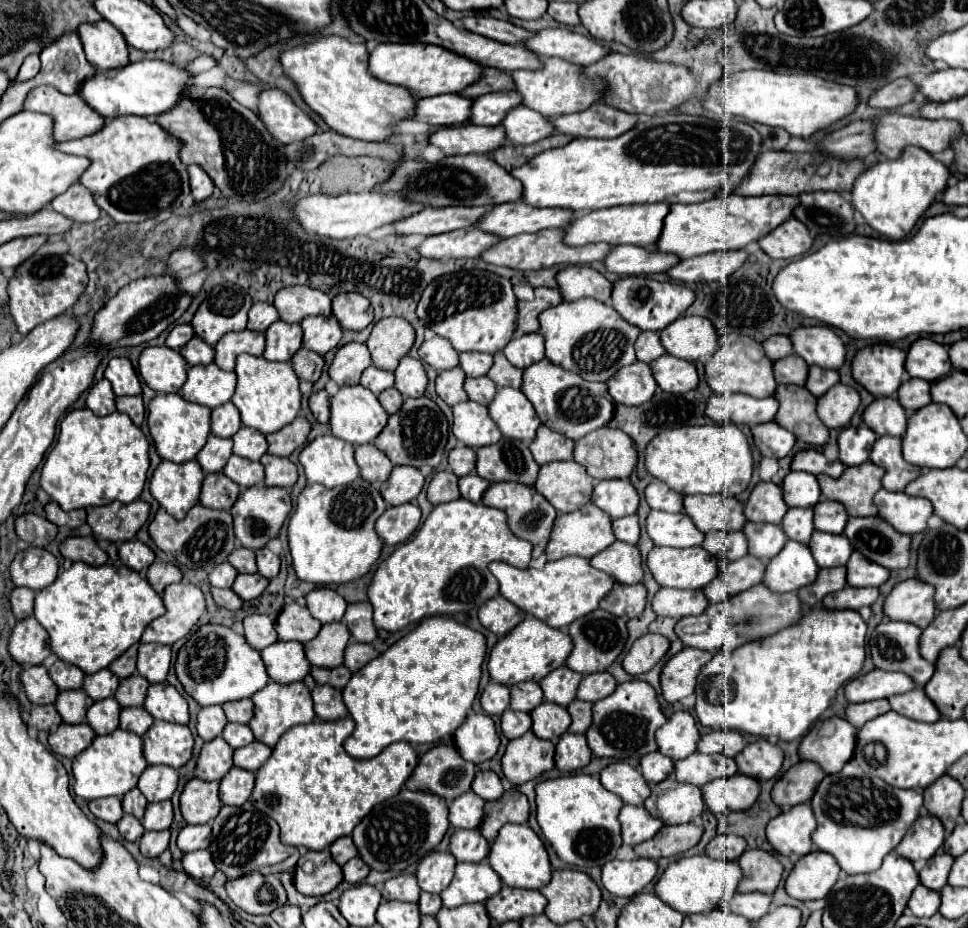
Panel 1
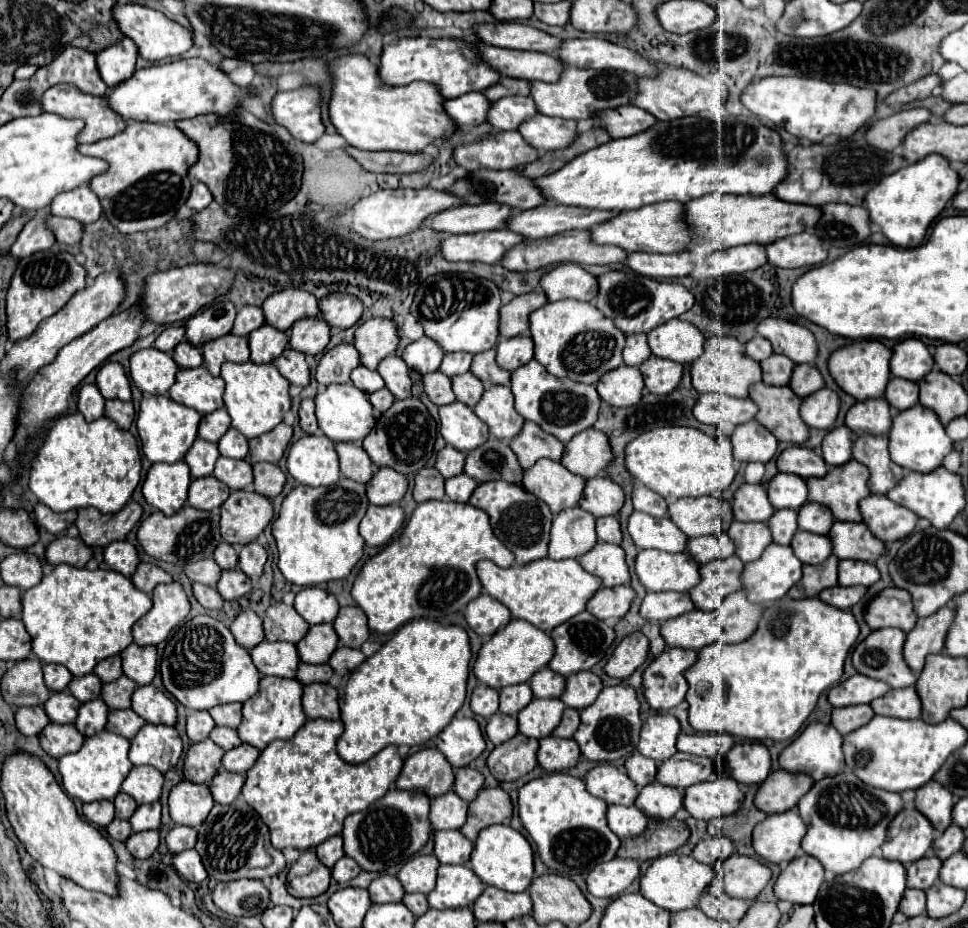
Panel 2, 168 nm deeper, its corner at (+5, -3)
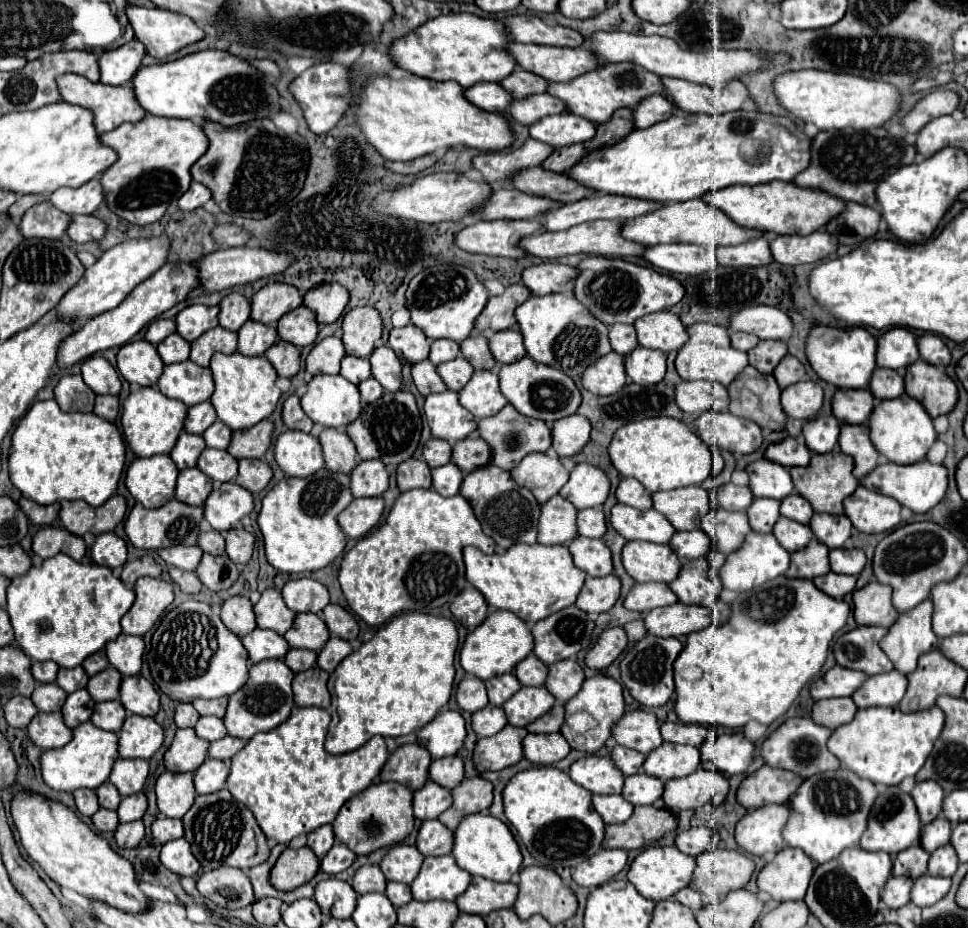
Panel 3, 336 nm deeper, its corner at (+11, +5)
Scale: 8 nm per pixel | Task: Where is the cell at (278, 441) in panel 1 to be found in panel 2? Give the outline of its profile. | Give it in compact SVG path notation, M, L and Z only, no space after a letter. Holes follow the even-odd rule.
M281 423L279 427L275 427L273 431L269 431L267 435L261 435L259 439L251 439L249 441L249 453L245 457L247 463L259 463L259 461L267 461L267 463L277 463L289 441L291 441L293 429L285 423Z

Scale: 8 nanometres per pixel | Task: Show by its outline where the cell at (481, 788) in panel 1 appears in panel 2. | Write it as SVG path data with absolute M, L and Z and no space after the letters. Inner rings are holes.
M459 767L453 771L455 773L455 783L453 783L453 791L465 799L471 801L479 789L483 789L483 775L471 767Z

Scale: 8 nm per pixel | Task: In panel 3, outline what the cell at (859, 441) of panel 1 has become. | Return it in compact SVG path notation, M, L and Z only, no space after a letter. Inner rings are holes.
M833 415L815 417L803 427L807 447L813 453L833 451L837 447L837 441L839 441L839 431L841 431L841 423Z

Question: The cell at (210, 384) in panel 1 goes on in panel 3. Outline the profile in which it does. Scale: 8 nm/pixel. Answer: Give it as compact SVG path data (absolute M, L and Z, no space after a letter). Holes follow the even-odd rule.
M193 361L171 363L163 369L159 389L163 395L179 399L191 407L201 401L209 401L209 395L213 395L213 373Z

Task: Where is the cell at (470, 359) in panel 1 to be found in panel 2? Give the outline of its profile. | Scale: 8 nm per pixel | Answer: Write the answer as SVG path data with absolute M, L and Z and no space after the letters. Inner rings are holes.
M445 353L439 371L445 373L447 377L467 373L471 367L471 359L473 359L471 353Z

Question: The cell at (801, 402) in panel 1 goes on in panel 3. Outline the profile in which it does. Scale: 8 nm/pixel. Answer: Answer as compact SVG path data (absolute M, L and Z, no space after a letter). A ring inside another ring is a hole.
M747 365L727 391L731 397L729 411L733 415L751 419L763 429L785 431L787 415L781 407L781 389L773 375L759 373Z

